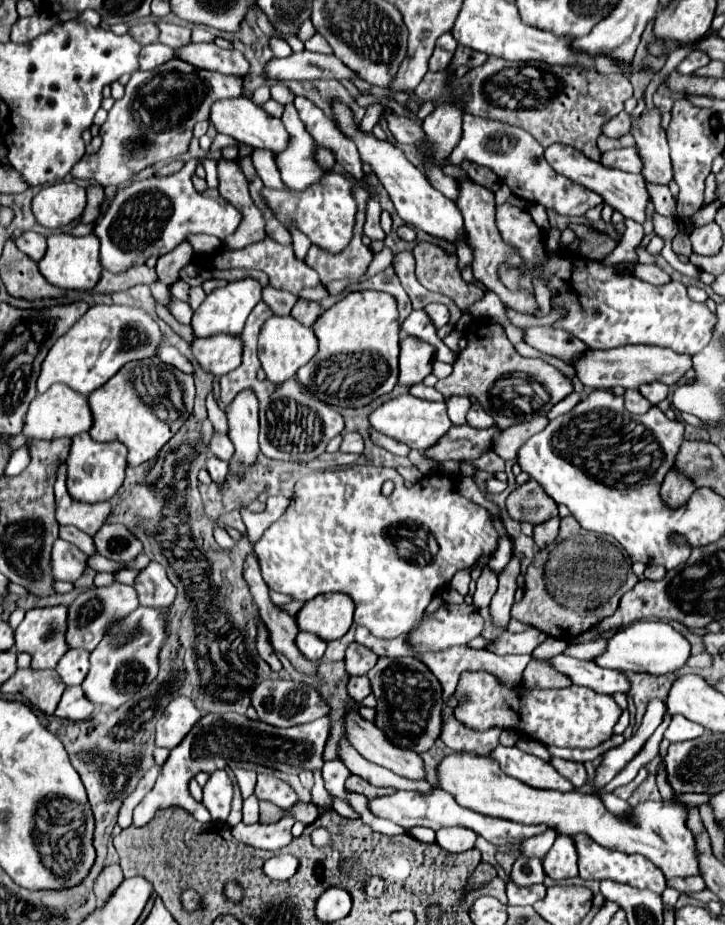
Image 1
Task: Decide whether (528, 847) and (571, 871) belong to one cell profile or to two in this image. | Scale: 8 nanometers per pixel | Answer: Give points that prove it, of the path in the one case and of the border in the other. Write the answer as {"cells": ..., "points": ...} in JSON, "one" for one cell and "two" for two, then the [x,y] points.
{"cells":"two","points":[[542,860],[542,858],[545,858],[545,855],[552,849],[552,846],[555,844],[555,841],[557,840],[558,834]]}

